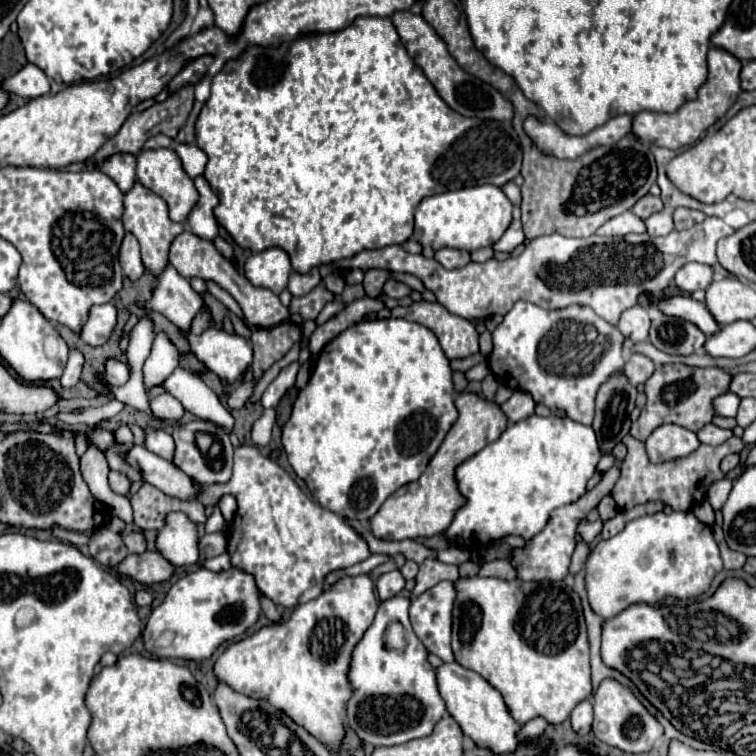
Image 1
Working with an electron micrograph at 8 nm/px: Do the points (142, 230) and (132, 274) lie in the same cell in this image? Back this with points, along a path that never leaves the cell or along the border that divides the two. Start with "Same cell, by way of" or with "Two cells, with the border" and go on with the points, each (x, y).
Two cells, with the border (126, 232), (133, 234), (139, 241), (141, 260), (143, 261), (143, 266), (145, 266), (146, 273)

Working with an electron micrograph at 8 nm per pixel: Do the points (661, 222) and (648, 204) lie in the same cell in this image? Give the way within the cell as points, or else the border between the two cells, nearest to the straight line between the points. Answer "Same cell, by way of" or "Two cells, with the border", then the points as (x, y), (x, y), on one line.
Two cells, with the border (644, 221), (645, 218), (648, 218), (651, 214), (656, 214), (657, 212), (660, 212), (665, 209)

